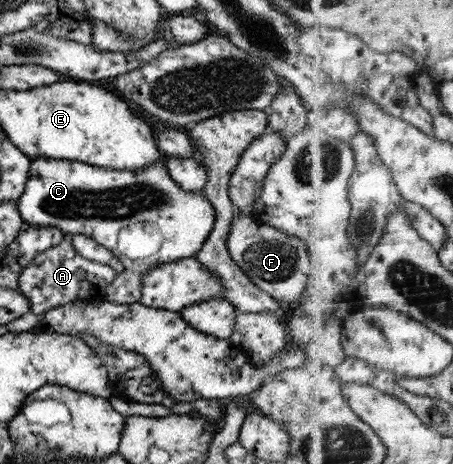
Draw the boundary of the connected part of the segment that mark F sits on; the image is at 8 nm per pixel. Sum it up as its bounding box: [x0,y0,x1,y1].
[225,205,310,308]

